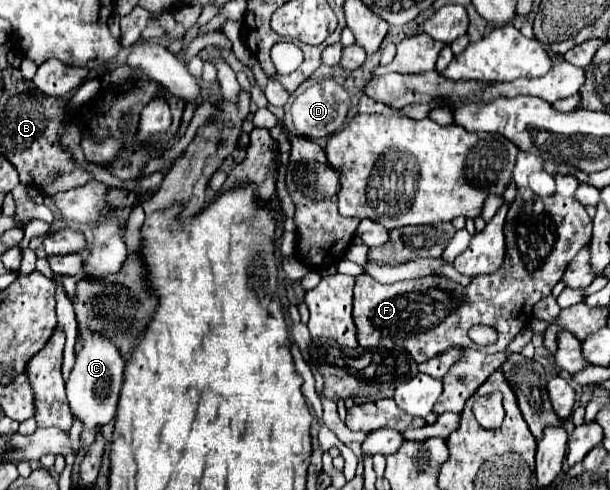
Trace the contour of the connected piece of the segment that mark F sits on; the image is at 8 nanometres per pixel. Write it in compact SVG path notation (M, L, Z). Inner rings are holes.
M558 174L558 194L544 198L534 204L530 202L528 208L520 206L510 206L508 216L506 216L506 262L502 268L494 274L486 276L476 276L468 286L456 284L454 280L438 274L430 274L424 278L416 280L402 280L394 284L380 284L368 274L356 276L356 286L354 286L354 322L358 328L358 342L362 348L370 346L402 346L418 364L430 360L436 354L442 354L448 346L468 346L474 350L480 350L488 354L488 350L500 350L504 352L508 344L520 334L522 328L528 326L532 320L532 308L536 302L542 298L550 296L552 288L556 282L560 282L560 276L564 274L566 264L560 268L560 262L572 260L576 256L576 244L590 244L592 238L592 220L586 214L584 206L580 206L574 198L574 190L578 186L578 180L574 174ZM474 324L488 324L498 330L498 342L492 346L478 346L468 338L468 330Z

